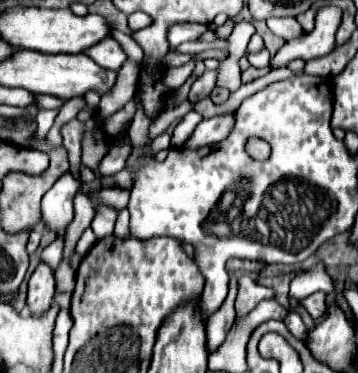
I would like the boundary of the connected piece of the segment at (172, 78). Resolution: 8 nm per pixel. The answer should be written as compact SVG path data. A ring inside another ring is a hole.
M189 61L189 63L181 65L181 67L171 67L171 69L167 69L167 73L165 73L165 83L167 83L171 89L179 89L179 87L191 77L193 69L195 69L195 61Z

